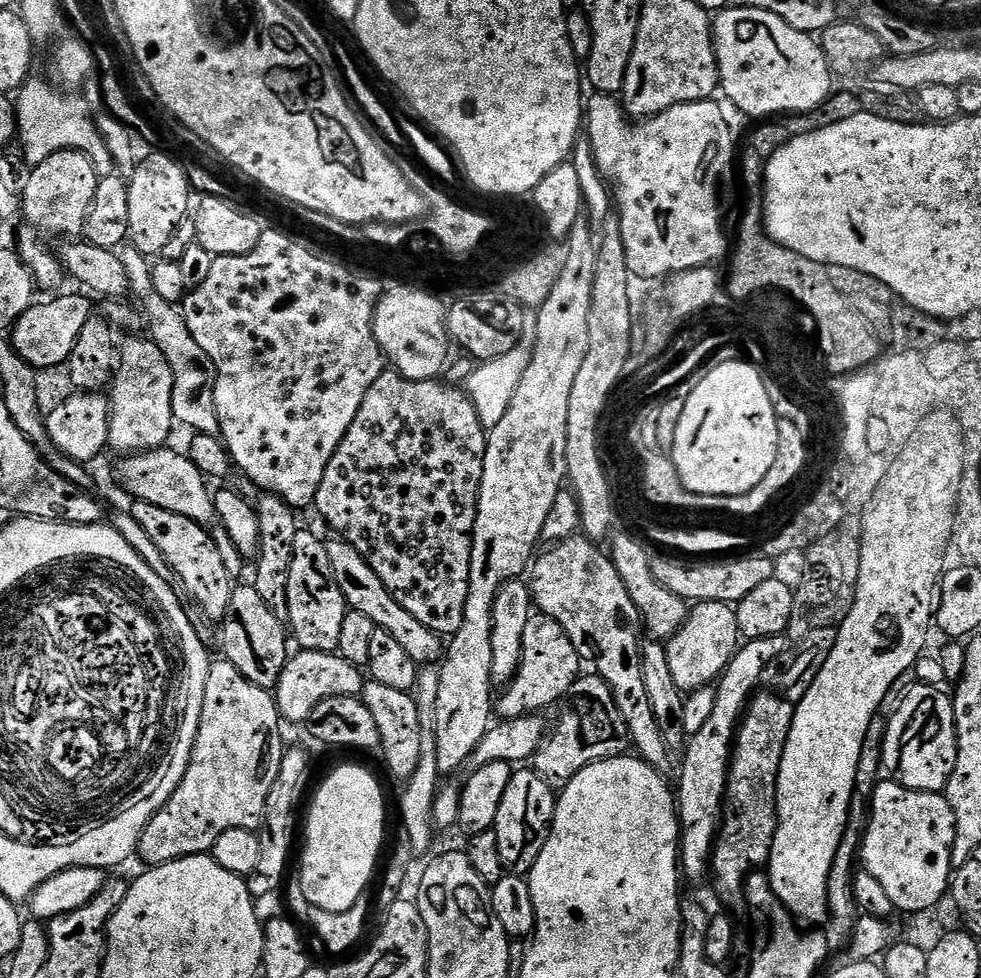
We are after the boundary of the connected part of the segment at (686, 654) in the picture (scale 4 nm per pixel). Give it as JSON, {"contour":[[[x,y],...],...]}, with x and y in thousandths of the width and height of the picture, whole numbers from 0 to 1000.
{"contour":[[[740,616],[705,618],[696,640],[679,658],[683,673],[683,690],[687,693],[687,701],[691,701],[698,710],[704,710],[713,703],[729,700],[742,678],[748,673],[750,664],[755,657],[752,632],[747,619]]]}

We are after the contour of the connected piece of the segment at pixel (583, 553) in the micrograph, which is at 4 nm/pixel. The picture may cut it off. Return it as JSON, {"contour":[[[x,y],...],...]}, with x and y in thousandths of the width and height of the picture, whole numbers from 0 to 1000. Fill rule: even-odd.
{"contour":[[[588,546],[555,562],[559,564],[552,565],[554,563],[551,563],[545,570],[540,581],[542,611],[545,621],[554,629],[569,636],[569,640],[573,640],[573,644],[577,644],[581,656],[585,656],[585,665],[589,665],[592,676],[596,680],[604,679],[608,682],[604,683],[607,690],[613,691],[622,701],[622,706],[626,710],[626,718],[640,743],[640,756],[647,772],[659,778],[670,789],[681,791],[685,785],[686,770],[682,766],[679,755],[671,746],[671,738],[667,732],[667,726],[663,722],[663,710],[659,706],[659,693],[654,689],[656,665],[654,653],[652,654],[652,646],[654,648],[652,625],[650,620],[646,620],[646,616],[638,603],[638,595],[634,595],[623,567],[617,561],[615,564],[612,560],[615,559],[611,555],[600,552],[594,546]]]}

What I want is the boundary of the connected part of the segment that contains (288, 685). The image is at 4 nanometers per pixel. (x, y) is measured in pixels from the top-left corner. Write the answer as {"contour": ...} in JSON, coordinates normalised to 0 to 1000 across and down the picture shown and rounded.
{"contour":[[[306,665],[303,668],[303,671],[302,668],[295,670],[279,704],[281,720],[291,737],[299,736],[300,739],[309,741],[324,722],[324,718],[332,718],[332,714],[341,712],[367,712],[370,709],[373,698],[372,688],[353,673],[349,673],[343,667]]]}

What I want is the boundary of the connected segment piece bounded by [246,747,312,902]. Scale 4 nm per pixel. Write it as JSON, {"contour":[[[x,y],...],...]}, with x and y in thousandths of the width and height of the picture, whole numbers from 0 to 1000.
{"contour":[[[295,764],[287,775],[287,783],[283,787],[283,796],[275,808],[275,816],[271,816],[269,829],[267,861],[267,881],[263,881],[263,890],[251,897],[255,914],[262,921],[268,922],[285,908],[290,895],[294,892],[294,878],[298,875],[298,858],[302,855],[302,825],[306,817],[315,809],[314,797],[318,793],[318,777],[306,765]]]}

